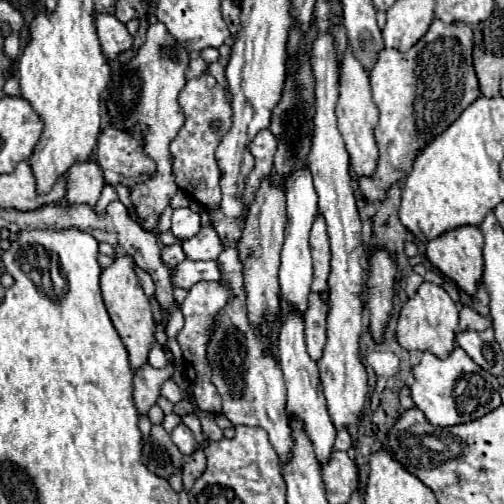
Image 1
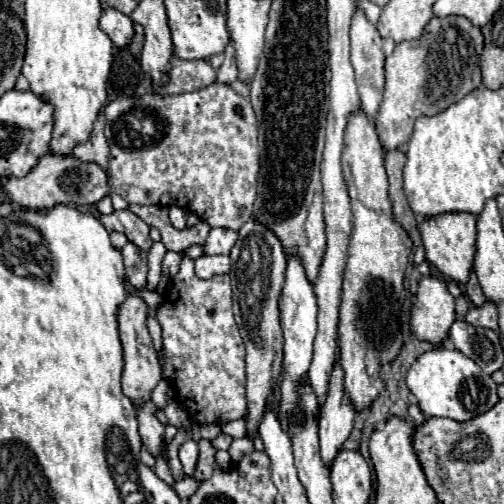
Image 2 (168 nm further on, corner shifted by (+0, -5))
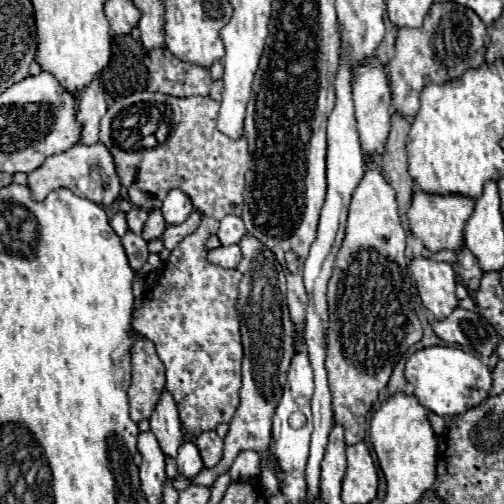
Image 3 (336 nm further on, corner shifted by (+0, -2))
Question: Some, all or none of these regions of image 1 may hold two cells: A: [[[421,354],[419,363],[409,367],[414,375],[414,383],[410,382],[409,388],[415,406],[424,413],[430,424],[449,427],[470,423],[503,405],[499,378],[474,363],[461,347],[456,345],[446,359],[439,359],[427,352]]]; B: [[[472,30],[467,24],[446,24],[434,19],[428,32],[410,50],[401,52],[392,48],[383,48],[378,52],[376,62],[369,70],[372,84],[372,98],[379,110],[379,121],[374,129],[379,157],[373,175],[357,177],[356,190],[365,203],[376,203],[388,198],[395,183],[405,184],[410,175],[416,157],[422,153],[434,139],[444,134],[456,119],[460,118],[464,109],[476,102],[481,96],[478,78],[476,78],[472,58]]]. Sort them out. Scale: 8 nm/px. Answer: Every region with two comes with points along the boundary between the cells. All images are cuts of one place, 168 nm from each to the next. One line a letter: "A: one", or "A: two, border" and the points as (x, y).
A: one
B: one

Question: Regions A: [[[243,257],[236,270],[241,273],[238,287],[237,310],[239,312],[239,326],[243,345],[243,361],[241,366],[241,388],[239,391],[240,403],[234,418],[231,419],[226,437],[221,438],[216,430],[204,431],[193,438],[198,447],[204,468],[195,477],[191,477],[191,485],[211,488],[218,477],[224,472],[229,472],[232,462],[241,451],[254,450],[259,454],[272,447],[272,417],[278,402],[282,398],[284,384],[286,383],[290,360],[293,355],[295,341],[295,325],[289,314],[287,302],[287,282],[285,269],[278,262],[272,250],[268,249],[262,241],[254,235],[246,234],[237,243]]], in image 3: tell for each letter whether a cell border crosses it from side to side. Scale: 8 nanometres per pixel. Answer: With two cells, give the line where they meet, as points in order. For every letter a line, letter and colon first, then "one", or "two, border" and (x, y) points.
A: two, border (223, 438), (221, 458), (214, 466), (205, 467)

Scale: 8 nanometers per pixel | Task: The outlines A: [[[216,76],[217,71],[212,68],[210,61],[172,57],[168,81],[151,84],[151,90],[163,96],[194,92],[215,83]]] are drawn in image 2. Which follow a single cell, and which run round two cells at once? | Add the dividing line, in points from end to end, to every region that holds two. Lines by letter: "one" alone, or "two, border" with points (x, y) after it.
A: one

